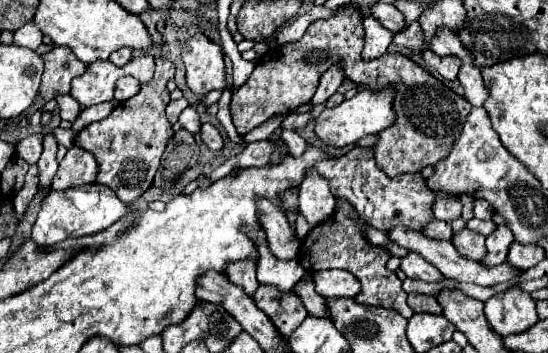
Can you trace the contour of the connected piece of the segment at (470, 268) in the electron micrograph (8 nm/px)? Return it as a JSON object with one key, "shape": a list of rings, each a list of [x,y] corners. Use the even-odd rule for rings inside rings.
{"shape":[[[389,230],[387,234],[391,240],[395,240],[399,246],[413,250],[417,254],[421,254],[427,262],[431,262],[445,278],[457,280],[457,282],[473,282],[479,286],[499,286],[503,282],[511,282],[515,278],[519,278],[523,274],[523,270],[509,266],[509,262],[497,264],[497,266],[483,266],[481,262],[473,262],[473,260],[465,260],[459,256],[459,252],[455,250],[455,246],[451,242],[437,242],[437,240],[429,240],[425,238],[425,234],[417,234],[415,230]]]}

